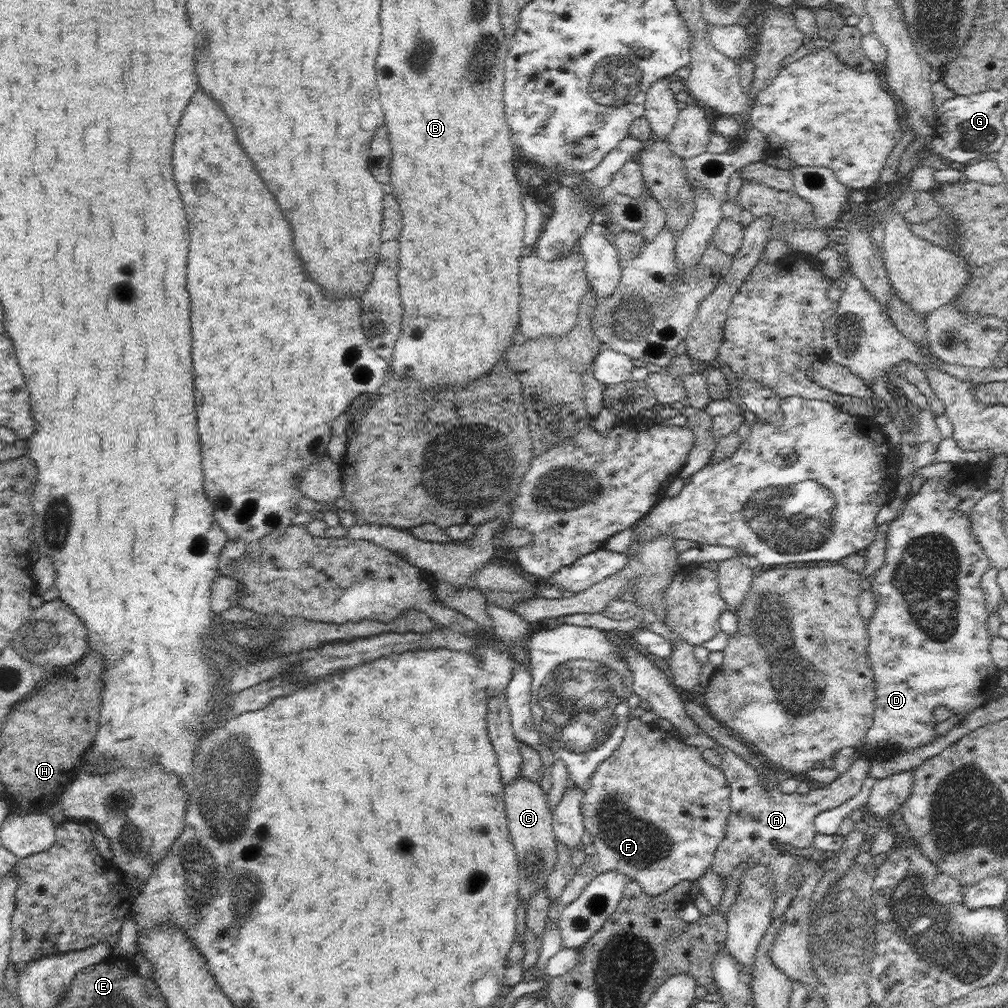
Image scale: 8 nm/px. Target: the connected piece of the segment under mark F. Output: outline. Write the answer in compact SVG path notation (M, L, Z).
M627 716L622 742L608 759L598 765L584 790L581 800L584 826L594 843L583 868L575 870L569 886L560 895L560 904L568 906L575 902L585 886L607 870L619 870L629 876L650 896L658 896L683 880L694 881L706 874L728 828L731 790L724 772L704 762L696 748L687 746L683 740L670 738L666 730L660 730L654 723L644 724L640 717Z

